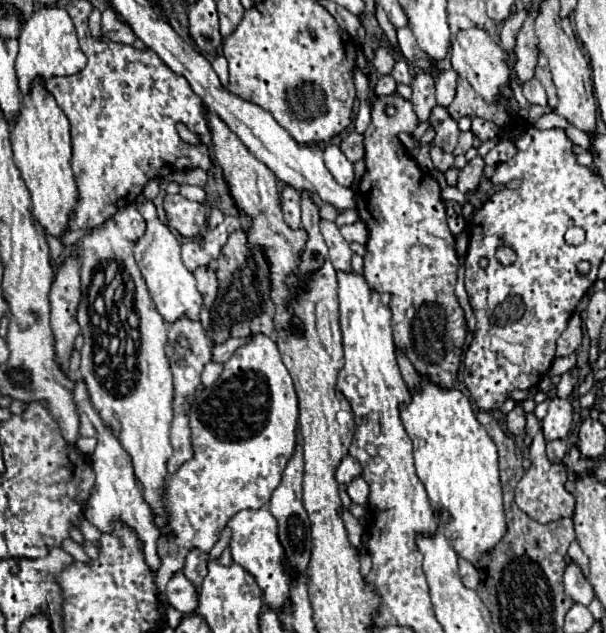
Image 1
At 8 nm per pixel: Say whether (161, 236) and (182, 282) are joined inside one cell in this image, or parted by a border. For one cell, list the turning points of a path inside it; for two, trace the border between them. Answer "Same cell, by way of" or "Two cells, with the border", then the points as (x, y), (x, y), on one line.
Same cell, by way of (162, 262)

